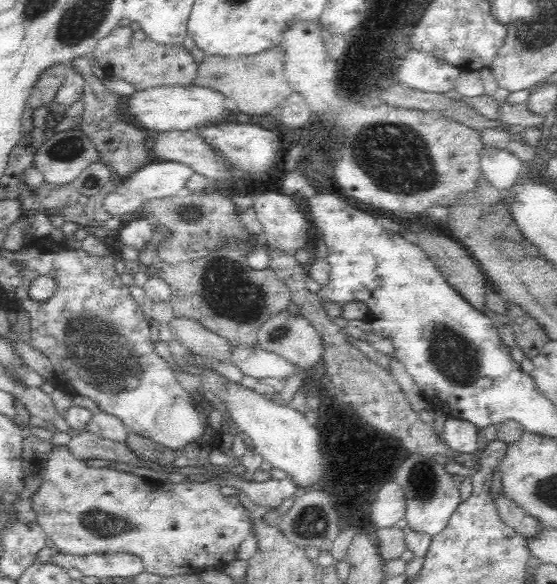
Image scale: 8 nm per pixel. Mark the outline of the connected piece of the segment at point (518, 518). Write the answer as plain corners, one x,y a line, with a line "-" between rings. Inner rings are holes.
502,492
495,497
494,502
501,521
526,540
533,539
535,535
541,533
539,522
527,515
514,501
507,499

